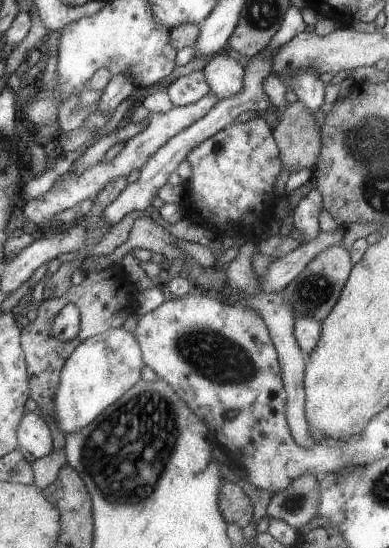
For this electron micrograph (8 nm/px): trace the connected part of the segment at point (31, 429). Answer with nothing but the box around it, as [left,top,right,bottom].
[18,411,53,459]

